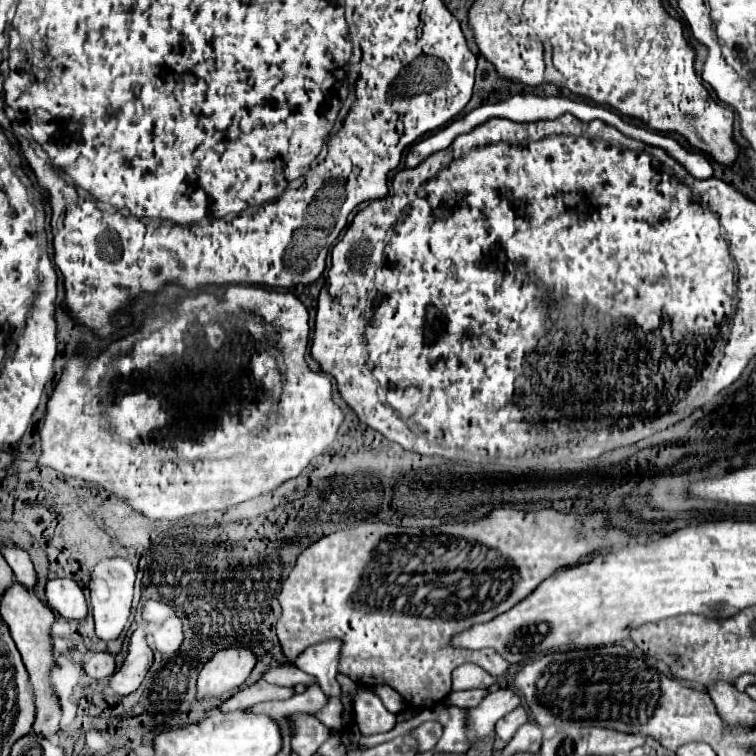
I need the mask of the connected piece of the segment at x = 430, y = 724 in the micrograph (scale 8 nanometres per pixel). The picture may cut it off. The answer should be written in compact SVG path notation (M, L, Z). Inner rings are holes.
M426 721L426 723L418 725L416 729L412 729L410 735L418 743L418 753L432 751L438 745L438 741L442 739L442 731L444 731L444 727L438 721Z

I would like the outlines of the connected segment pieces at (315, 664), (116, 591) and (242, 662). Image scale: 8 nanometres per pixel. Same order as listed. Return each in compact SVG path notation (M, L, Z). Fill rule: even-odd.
M328 639L308 647L304 653L300 653L294 659L294 665L304 673L314 675L322 691L330 697L338 697L340 691L336 677L332 677L330 673L330 655L338 655L340 649L342 649L342 639Z
M106 557L96 563L88 589L90 589L92 615L96 621L96 635L100 639L104 639L104 641L116 639L122 633L122 629L126 627L128 617L130 617L134 581L136 581L136 571L134 571L132 563L124 557Z
M248 647L220 649L198 675L196 699L226 699L250 677L256 657Z

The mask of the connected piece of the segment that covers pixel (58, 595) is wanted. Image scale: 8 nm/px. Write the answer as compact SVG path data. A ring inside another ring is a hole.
M60 579L60 587L46 587L46 599L64 619L86 617L86 597L74 579Z

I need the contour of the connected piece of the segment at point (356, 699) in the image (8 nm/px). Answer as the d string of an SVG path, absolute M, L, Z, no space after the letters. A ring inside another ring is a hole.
M356 687L352 693L352 705L356 715L356 725L362 735L374 735L374 733L386 733L394 727L396 715L392 715L382 699L368 687Z

